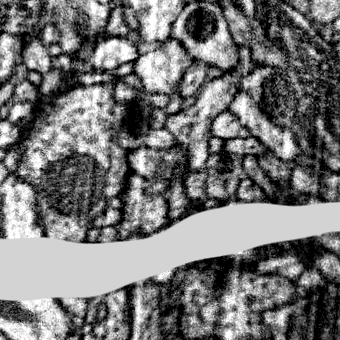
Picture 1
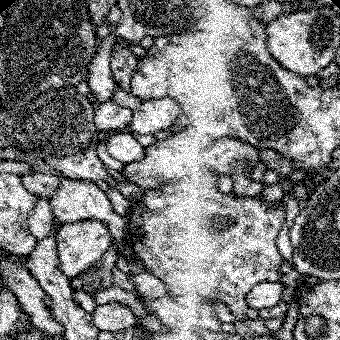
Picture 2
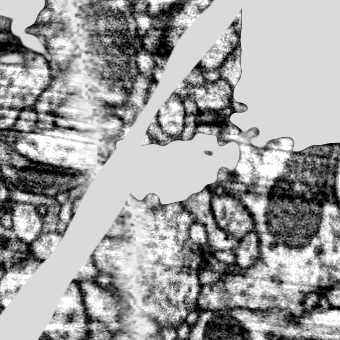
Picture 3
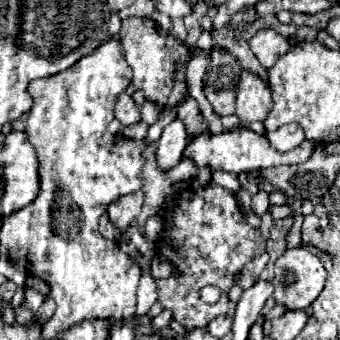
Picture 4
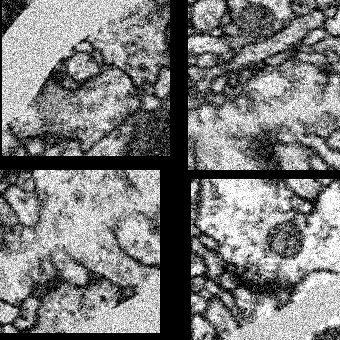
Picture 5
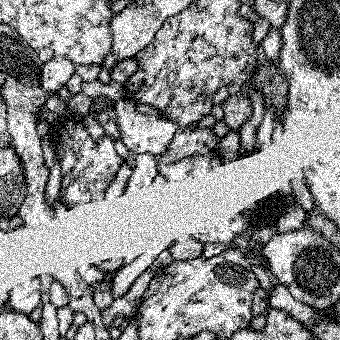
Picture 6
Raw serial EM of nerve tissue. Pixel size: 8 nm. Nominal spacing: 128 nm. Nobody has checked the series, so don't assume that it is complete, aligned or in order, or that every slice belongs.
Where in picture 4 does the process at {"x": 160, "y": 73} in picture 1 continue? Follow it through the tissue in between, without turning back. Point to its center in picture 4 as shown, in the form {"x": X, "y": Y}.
{"x": 253, "y": 95}

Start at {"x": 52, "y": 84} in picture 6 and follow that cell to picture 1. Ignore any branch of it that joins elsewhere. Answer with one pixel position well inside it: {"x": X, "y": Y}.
{"x": 200, "y": 26}

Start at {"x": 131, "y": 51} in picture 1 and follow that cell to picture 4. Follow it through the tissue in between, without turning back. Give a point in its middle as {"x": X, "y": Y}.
{"x": 249, "y": 304}

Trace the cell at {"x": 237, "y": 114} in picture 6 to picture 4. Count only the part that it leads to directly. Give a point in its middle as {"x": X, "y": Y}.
{"x": 126, "y": 111}

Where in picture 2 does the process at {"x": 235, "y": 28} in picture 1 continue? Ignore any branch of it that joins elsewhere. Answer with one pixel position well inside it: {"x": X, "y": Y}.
{"x": 0, "y": 208}

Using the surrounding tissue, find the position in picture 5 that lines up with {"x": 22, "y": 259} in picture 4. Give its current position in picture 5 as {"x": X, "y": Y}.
{"x": 238, "y": 279}

